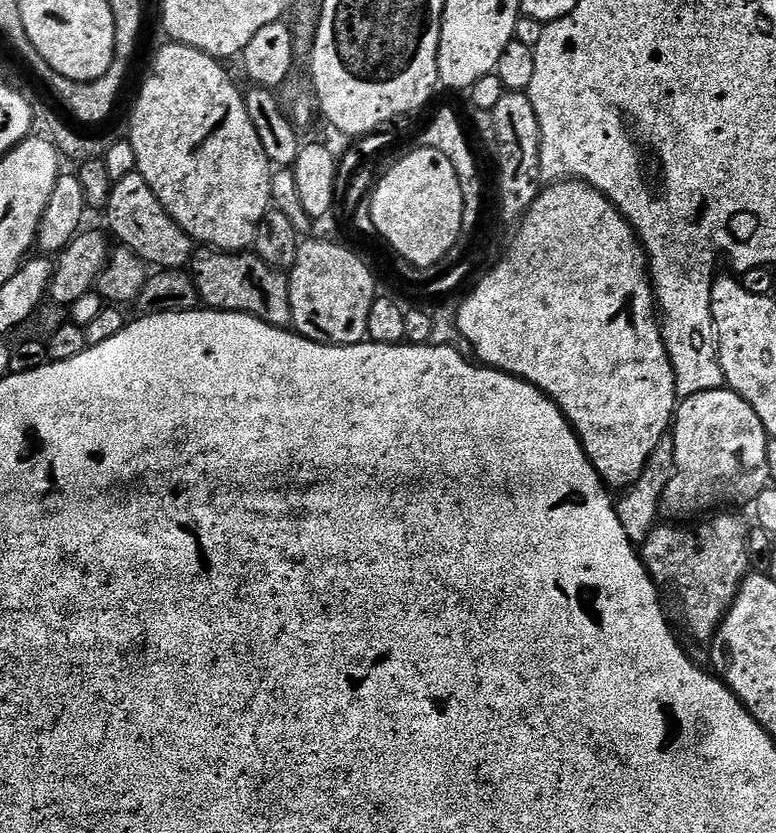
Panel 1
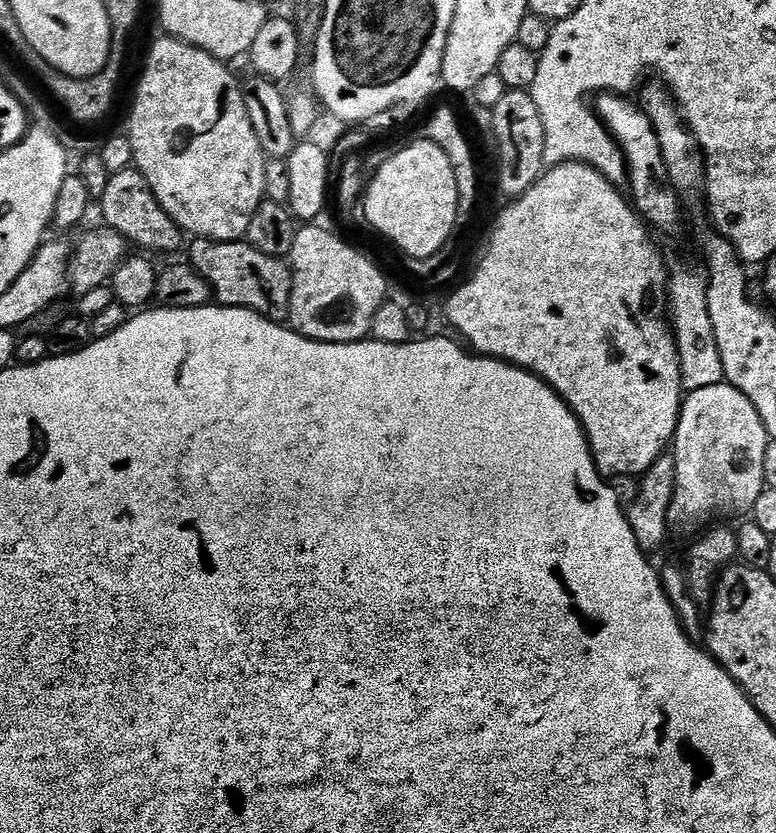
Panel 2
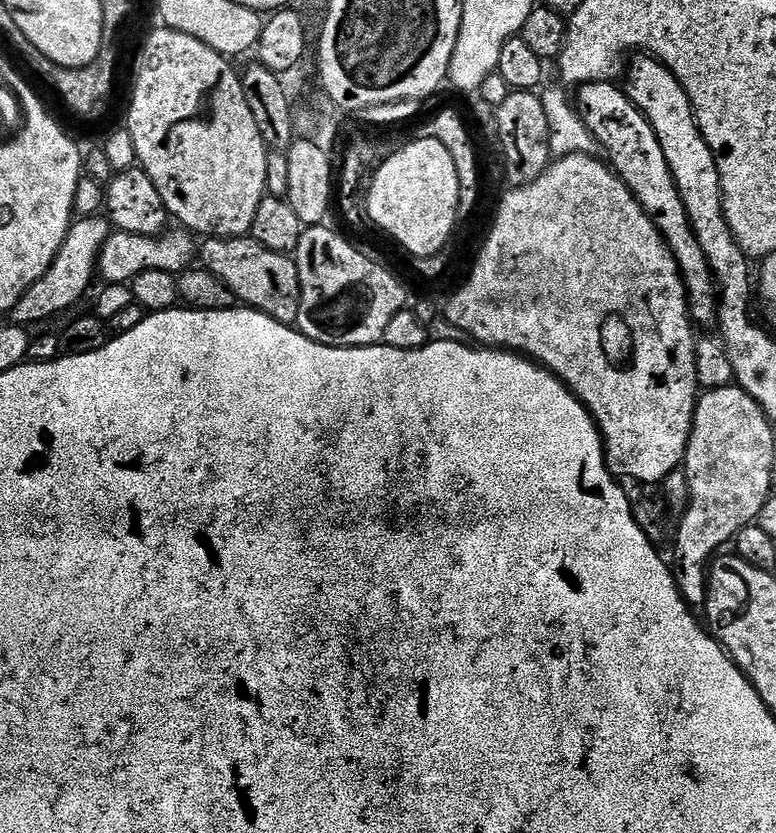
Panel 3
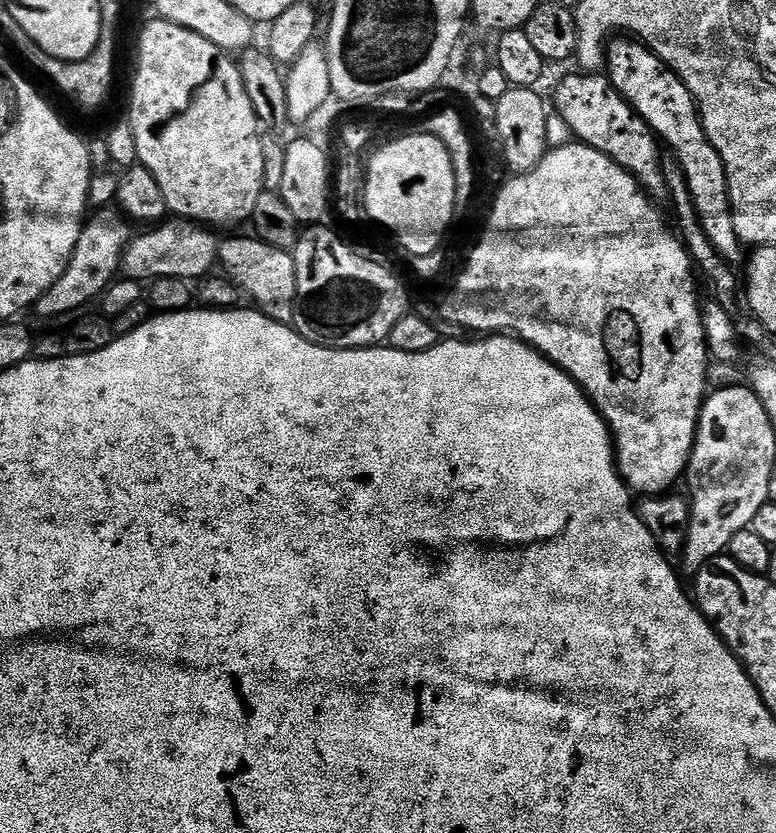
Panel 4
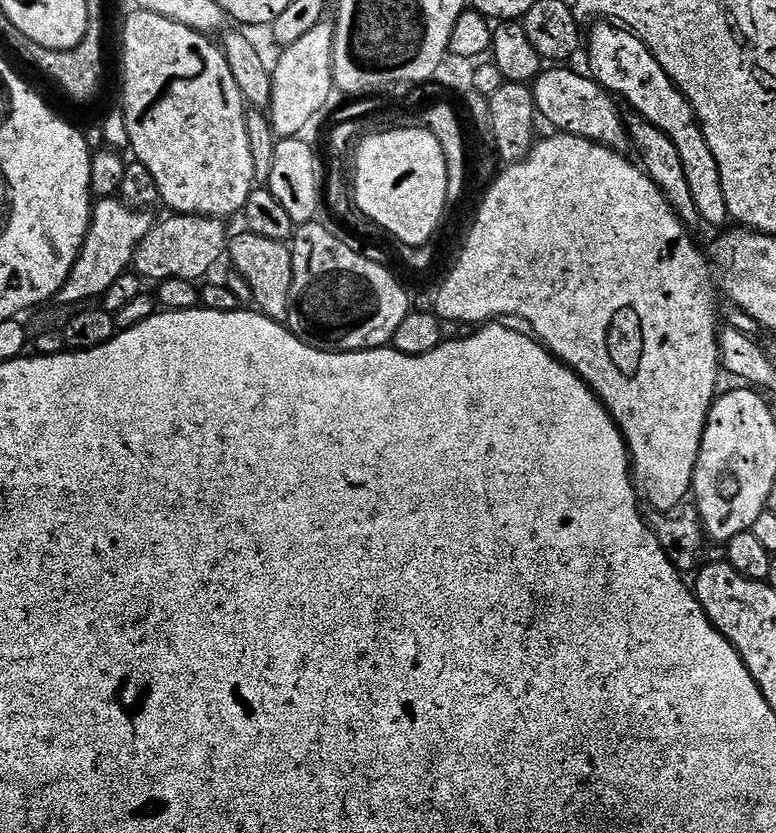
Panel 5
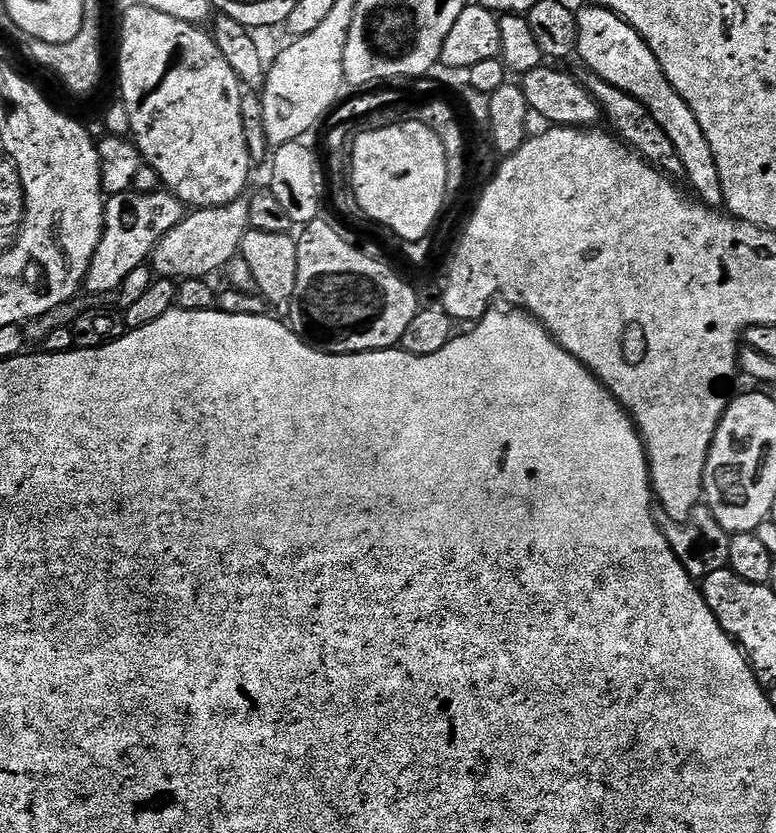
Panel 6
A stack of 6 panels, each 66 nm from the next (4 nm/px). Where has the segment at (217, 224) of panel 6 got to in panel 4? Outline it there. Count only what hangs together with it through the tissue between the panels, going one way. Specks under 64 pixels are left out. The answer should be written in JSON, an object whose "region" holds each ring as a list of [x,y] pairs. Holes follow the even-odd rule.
{"region":[[[170,218],[148,232],[138,236],[133,235],[121,254],[121,273],[126,274],[134,280],[144,280],[143,282],[156,279],[158,277],[176,277],[179,280],[193,281],[206,276],[214,267],[219,255],[217,237],[213,237],[209,229],[196,224],[195,221],[187,221],[183,218]]]}

